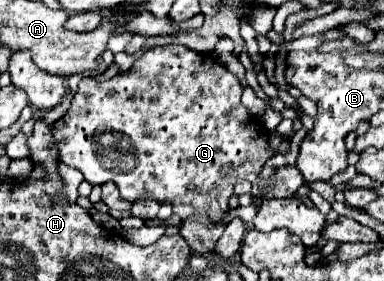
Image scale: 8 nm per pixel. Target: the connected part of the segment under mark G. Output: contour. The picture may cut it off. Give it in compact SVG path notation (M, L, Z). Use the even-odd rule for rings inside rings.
M156 48L144 52L128 72L106 82L82 78L70 110L52 126L52 134L60 160L80 170L86 182L102 184L112 180L128 202L138 202L144 194L152 194L158 204L172 204L174 214L180 218L204 214L212 224L218 224L228 210L234 184L238 180L256 180L270 156L290 150L290 142L284 140L278 150L270 152L270 134L242 106L242 90L240 80L208 54L196 54L186 48Z

